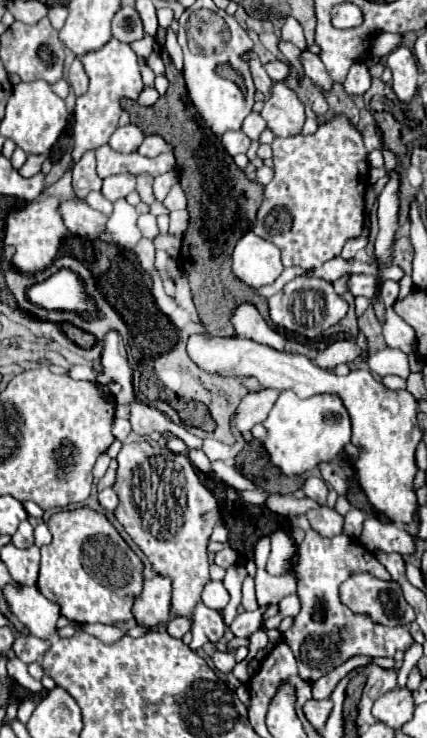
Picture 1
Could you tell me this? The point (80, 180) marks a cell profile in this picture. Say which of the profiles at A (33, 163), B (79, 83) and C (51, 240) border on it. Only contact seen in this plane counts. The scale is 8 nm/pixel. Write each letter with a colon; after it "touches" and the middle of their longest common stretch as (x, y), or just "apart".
A: apart
B: apart
C: touches (72, 184)

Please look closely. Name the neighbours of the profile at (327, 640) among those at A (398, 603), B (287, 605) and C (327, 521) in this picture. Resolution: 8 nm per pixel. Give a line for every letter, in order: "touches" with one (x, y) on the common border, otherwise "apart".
A: touches (364, 614)
B: touches (299, 604)
C: touches (329, 536)

